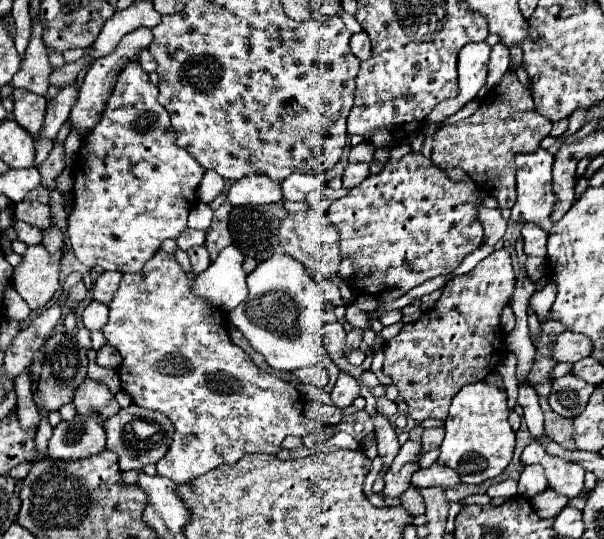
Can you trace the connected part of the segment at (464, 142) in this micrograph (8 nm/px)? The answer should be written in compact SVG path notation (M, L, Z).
M507 72L501 84L495 88L493 98L485 102L467 122L441 126L433 138L431 160L437 168L461 168L477 186L497 198L497 208L513 208L517 200L515 192L515 154L535 152L541 140L551 132L551 120L533 110L531 92L517 80L515 72Z

